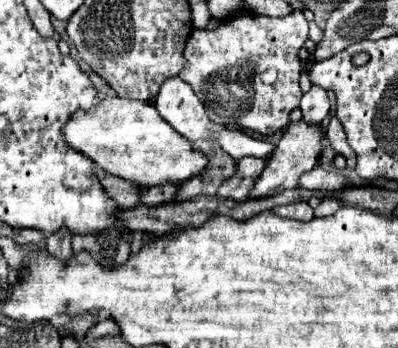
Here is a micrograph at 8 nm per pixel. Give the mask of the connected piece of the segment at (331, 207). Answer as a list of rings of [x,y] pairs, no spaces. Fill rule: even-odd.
[[[321,198],[321,204],[315,208],[315,216],[323,218],[323,216],[333,216],[339,210],[341,202],[335,198]]]

